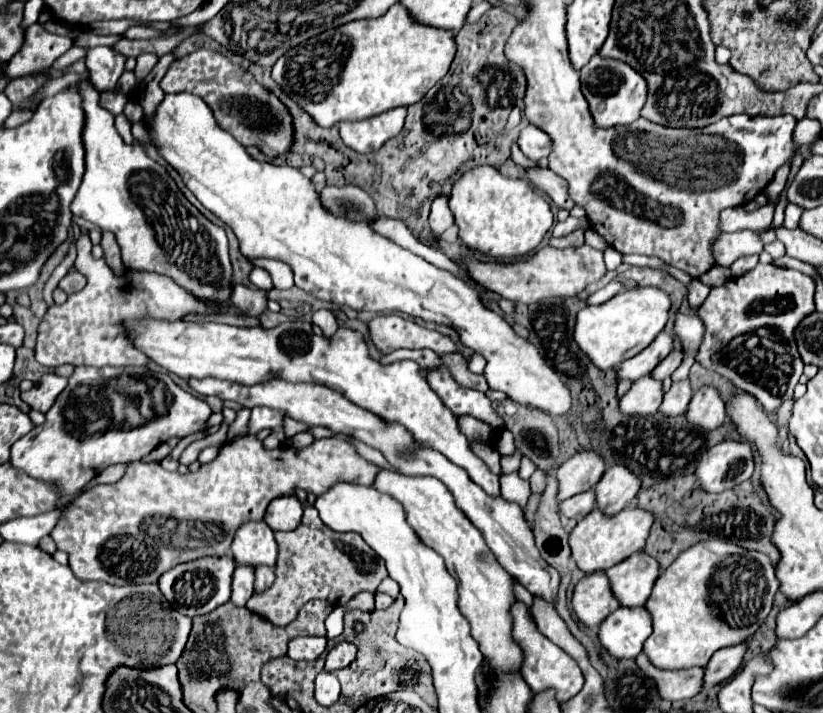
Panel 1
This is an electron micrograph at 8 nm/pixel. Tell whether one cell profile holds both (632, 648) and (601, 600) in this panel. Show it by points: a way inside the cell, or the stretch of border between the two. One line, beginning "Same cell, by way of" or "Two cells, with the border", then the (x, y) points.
Two cells, with the border (596, 630), (606, 620), (606, 617), (608, 617), (608, 615), (611, 615), (614, 611), (616, 611), (616, 609), (618, 609), (618, 607), (621, 606)

